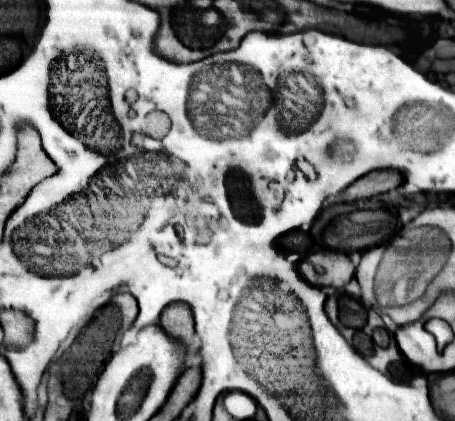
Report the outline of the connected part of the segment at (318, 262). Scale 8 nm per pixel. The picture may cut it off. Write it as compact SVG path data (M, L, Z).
M315 252L299 264L299 272L309 284L319 288L343 288L355 276L355 266L343 252Z

